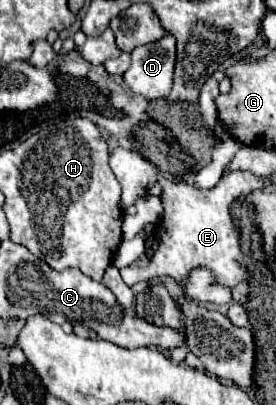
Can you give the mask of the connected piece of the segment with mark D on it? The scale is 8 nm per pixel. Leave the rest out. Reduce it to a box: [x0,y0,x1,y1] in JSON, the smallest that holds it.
[123,35,175,101]

